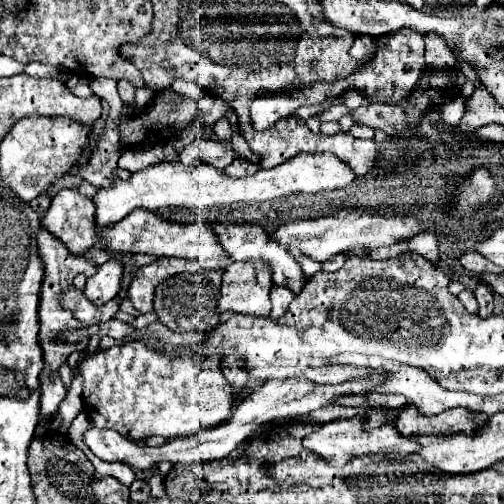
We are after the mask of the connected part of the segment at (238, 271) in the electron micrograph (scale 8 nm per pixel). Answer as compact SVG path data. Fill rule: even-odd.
M232 262L226 272L222 274L220 298L218 298L218 312L230 310L234 314L254 314L254 316L268 316L270 314L270 300L268 296L256 298L256 288L264 290L266 294L272 288L272 278L264 262Z

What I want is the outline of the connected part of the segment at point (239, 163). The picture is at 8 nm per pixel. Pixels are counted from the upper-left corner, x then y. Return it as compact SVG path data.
M236 158L226 170L224 170L228 176L250 176L250 174L256 174L258 172L258 166L250 160L244 160L244 158Z

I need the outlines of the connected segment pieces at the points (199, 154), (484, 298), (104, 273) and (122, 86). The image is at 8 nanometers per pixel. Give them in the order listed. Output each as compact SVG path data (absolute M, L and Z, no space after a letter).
M196 138L192 144L188 144L180 152L182 164L196 164L196 162L208 162L210 166L224 170L232 160L236 158L230 142L220 142L214 138Z
M478 280L478 284L476 284L476 288L474 288L474 296L476 296L476 300L478 300L478 306L480 306L480 314L486 318L488 314L492 314L492 310L494 310L494 296L492 296L492 290L490 290L490 286L486 284L486 282L480 282Z
M114 258L108 260L106 264L102 264L98 268L98 272L92 278L88 278L88 282L86 282L86 290L84 290L86 298L96 306L112 300L120 292L122 270L124 270L124 266Z
M120 80L118 82L118 94L120 94L120 98L124 100L124 104L128 104L128 106L134 106L134 86L128 82L128 80Z

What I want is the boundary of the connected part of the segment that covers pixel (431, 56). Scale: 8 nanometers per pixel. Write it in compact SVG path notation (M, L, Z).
M434 38L426 40L426 64L428 66L456 66L454 54L444 46L444 42L436 42Z

